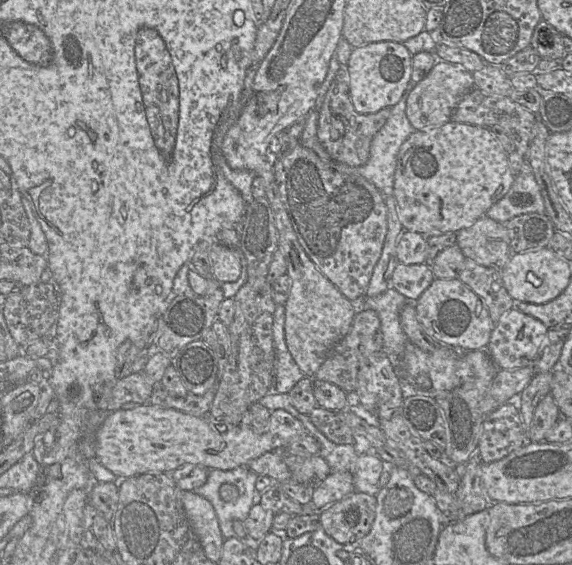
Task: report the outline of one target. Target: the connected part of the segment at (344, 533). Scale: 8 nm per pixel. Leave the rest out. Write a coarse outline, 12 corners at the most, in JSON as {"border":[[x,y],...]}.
{"border":[[353,492],[319,513],[336,542],[371,530],[375,496]]}

